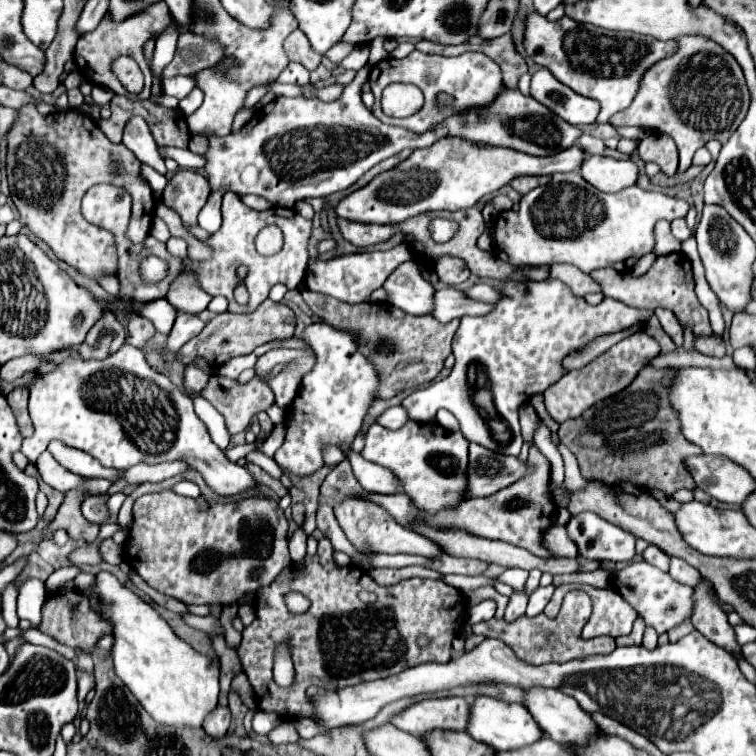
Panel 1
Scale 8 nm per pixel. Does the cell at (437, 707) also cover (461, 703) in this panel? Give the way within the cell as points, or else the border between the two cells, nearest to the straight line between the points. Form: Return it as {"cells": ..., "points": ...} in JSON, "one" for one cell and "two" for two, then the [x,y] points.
{"cells":"one","points":[[455,700]]}

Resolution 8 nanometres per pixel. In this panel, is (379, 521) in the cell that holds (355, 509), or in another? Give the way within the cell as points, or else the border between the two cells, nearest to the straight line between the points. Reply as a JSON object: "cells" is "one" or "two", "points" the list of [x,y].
{"cells":"one","points":[[368,515]]}

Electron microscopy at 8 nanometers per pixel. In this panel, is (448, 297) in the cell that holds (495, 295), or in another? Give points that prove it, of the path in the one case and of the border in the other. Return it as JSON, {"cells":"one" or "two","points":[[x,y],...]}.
{"cells":"two","points":[[464,288],[464,291],[467,293],[467,296],[473,297],[474,299],[480,300],[481,302],[488,302],[489,304],[492,304],[496,307]]}

